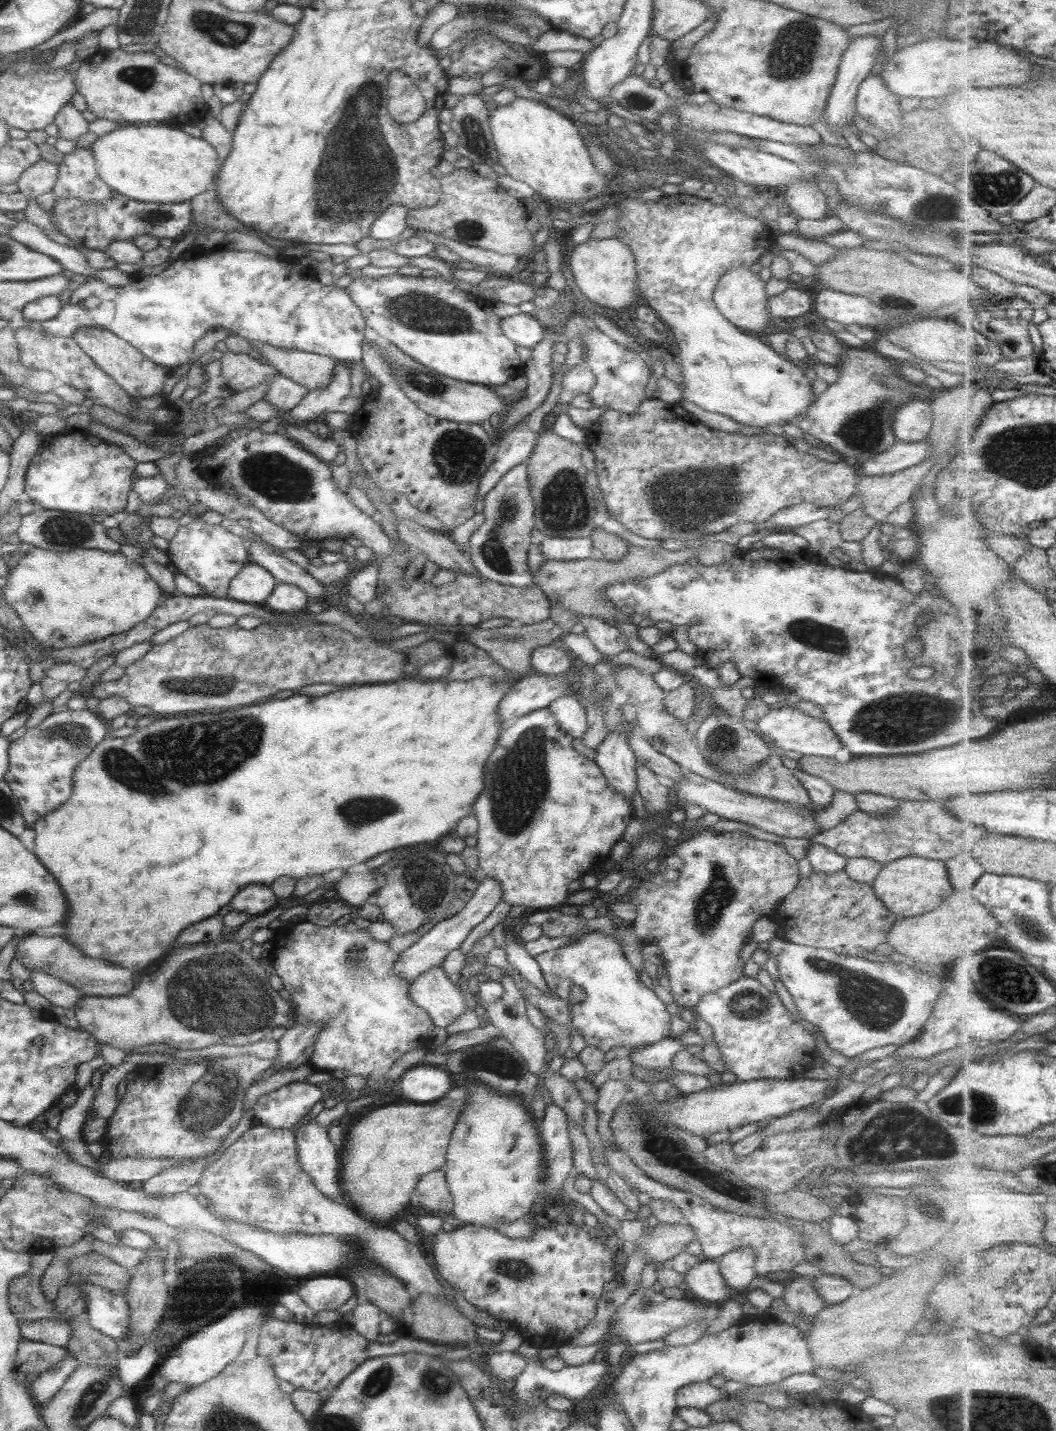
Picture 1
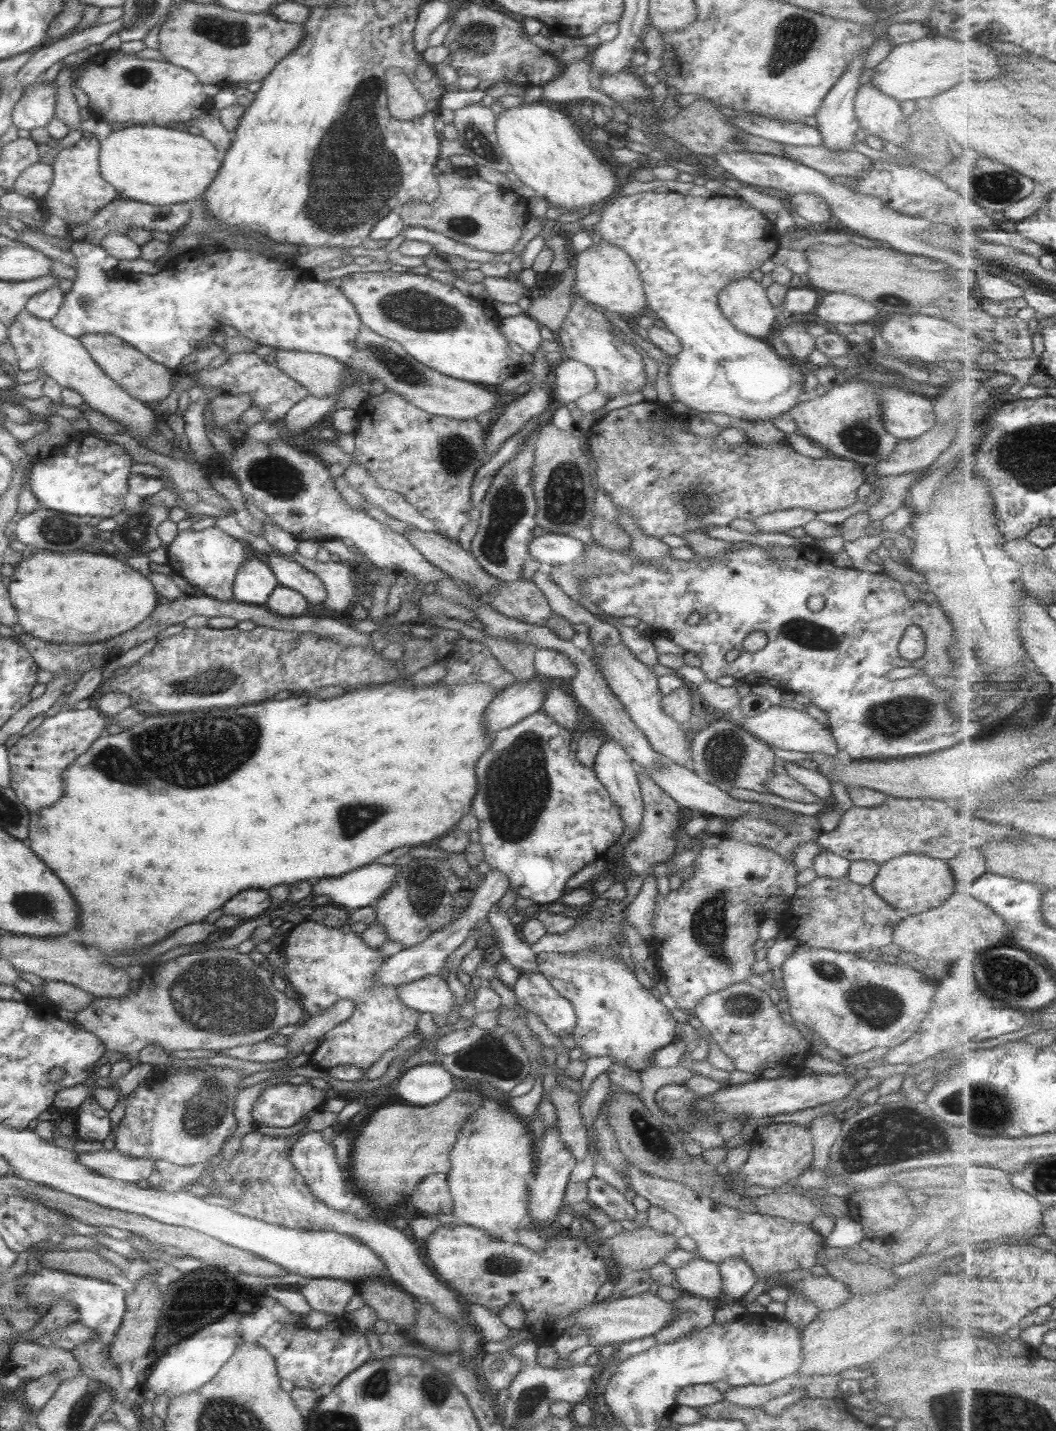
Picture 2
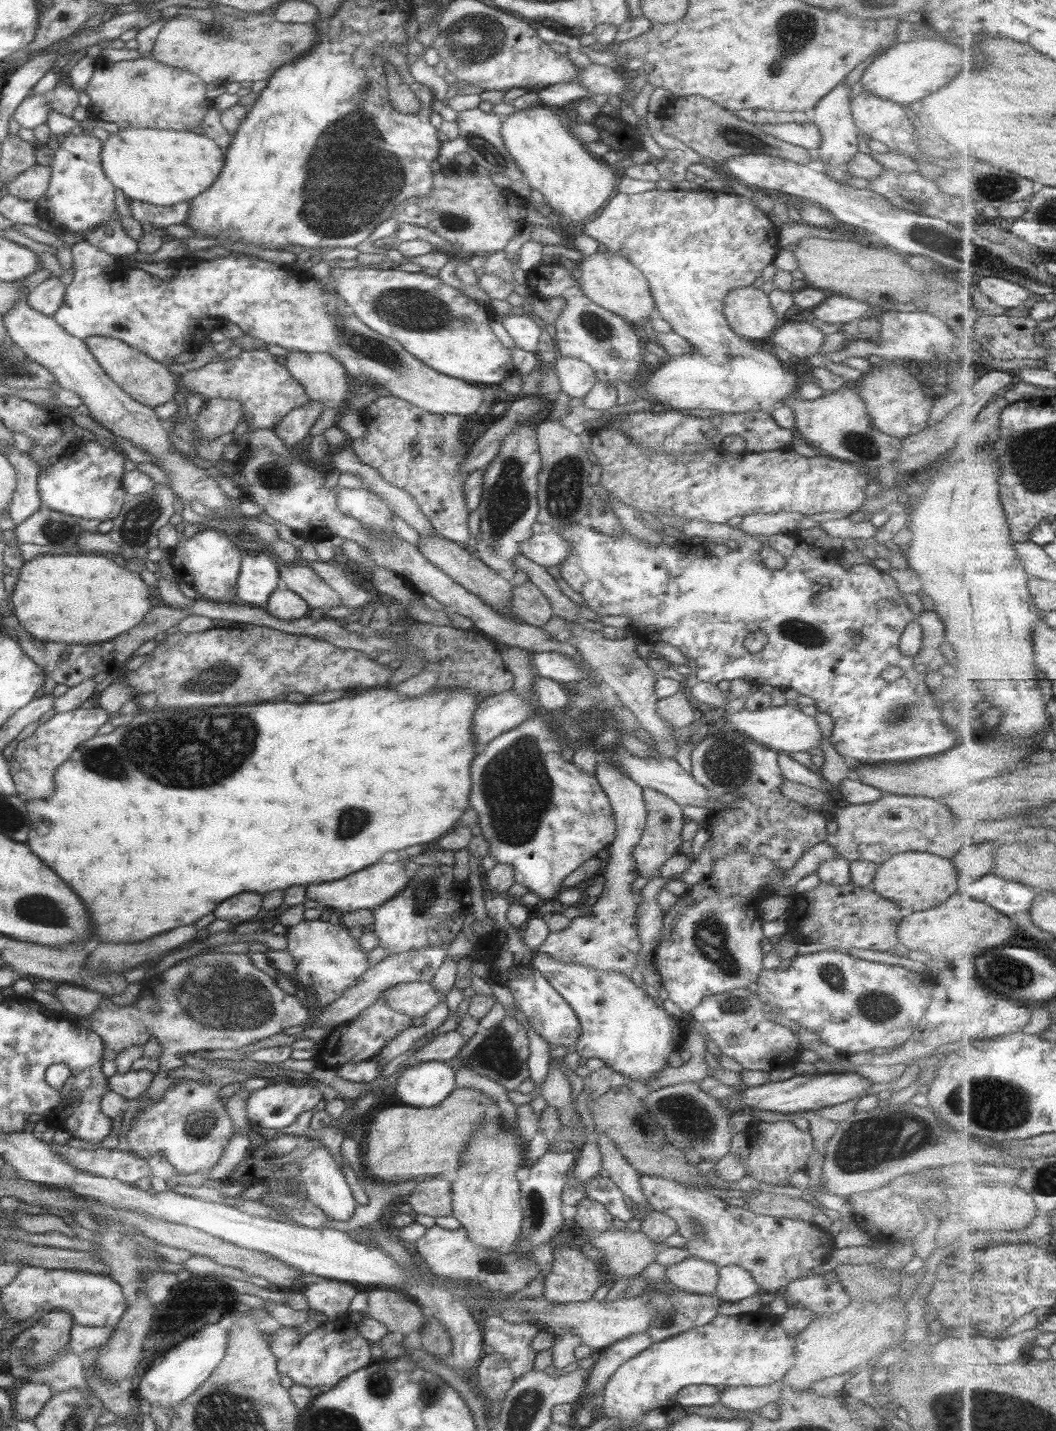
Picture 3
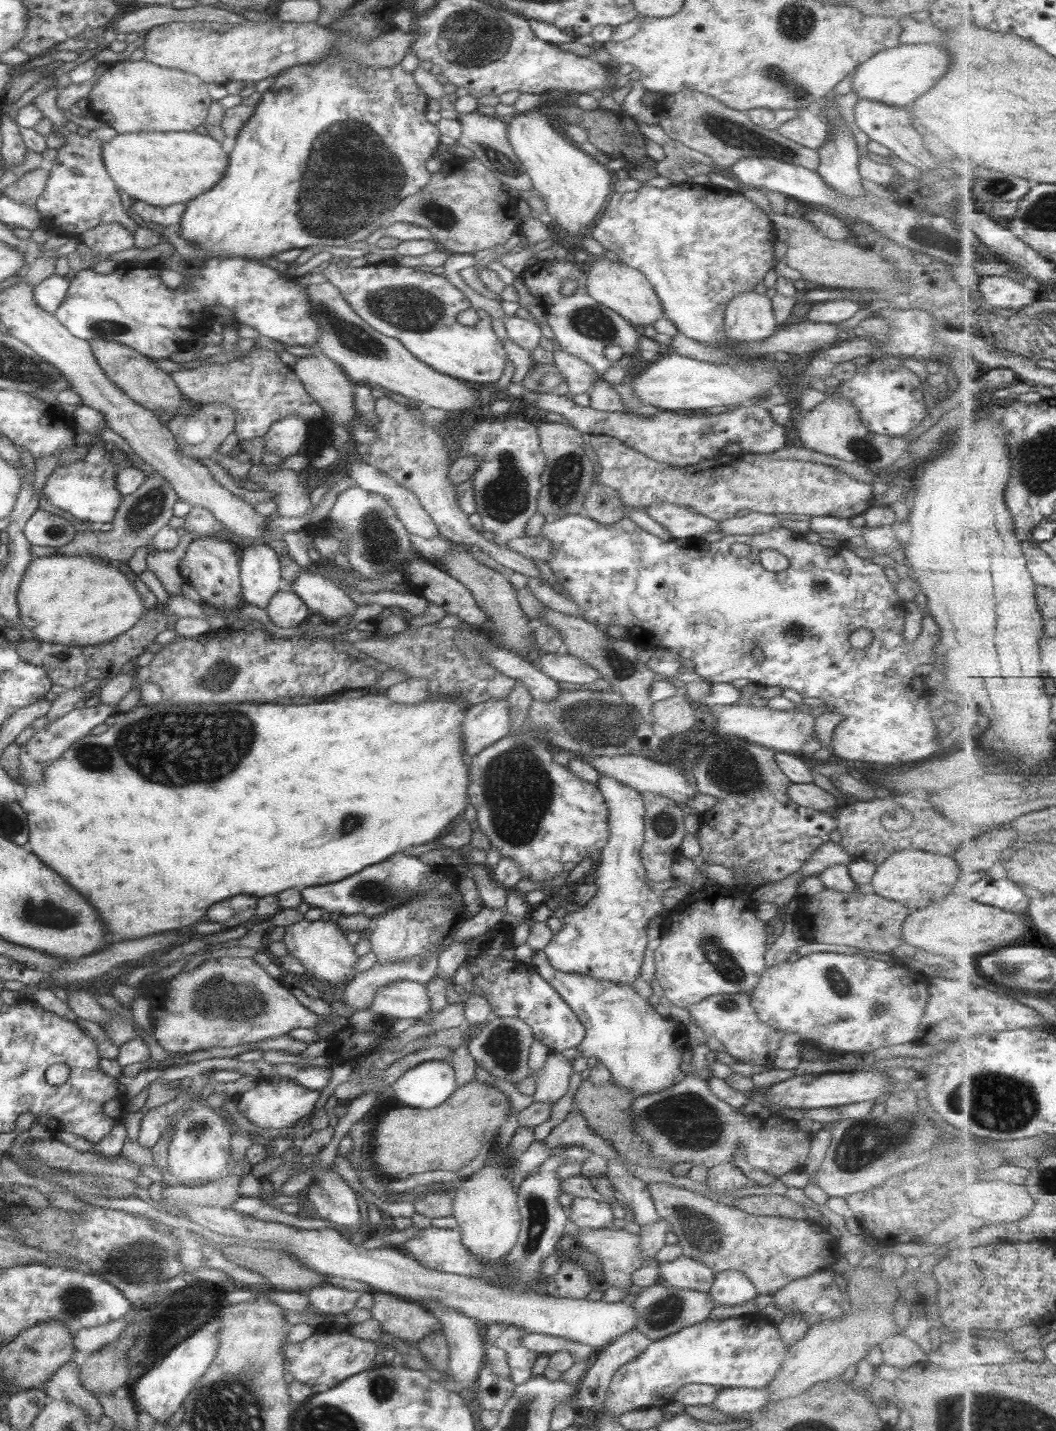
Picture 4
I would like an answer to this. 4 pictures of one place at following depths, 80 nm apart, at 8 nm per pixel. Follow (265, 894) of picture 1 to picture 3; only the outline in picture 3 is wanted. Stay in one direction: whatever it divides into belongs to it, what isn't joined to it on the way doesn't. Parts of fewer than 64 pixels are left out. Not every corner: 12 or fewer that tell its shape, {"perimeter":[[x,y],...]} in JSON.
{"perimeter":[[243,892],[217,903],[215,919],[231,925],[259,918],[262,894]]}

